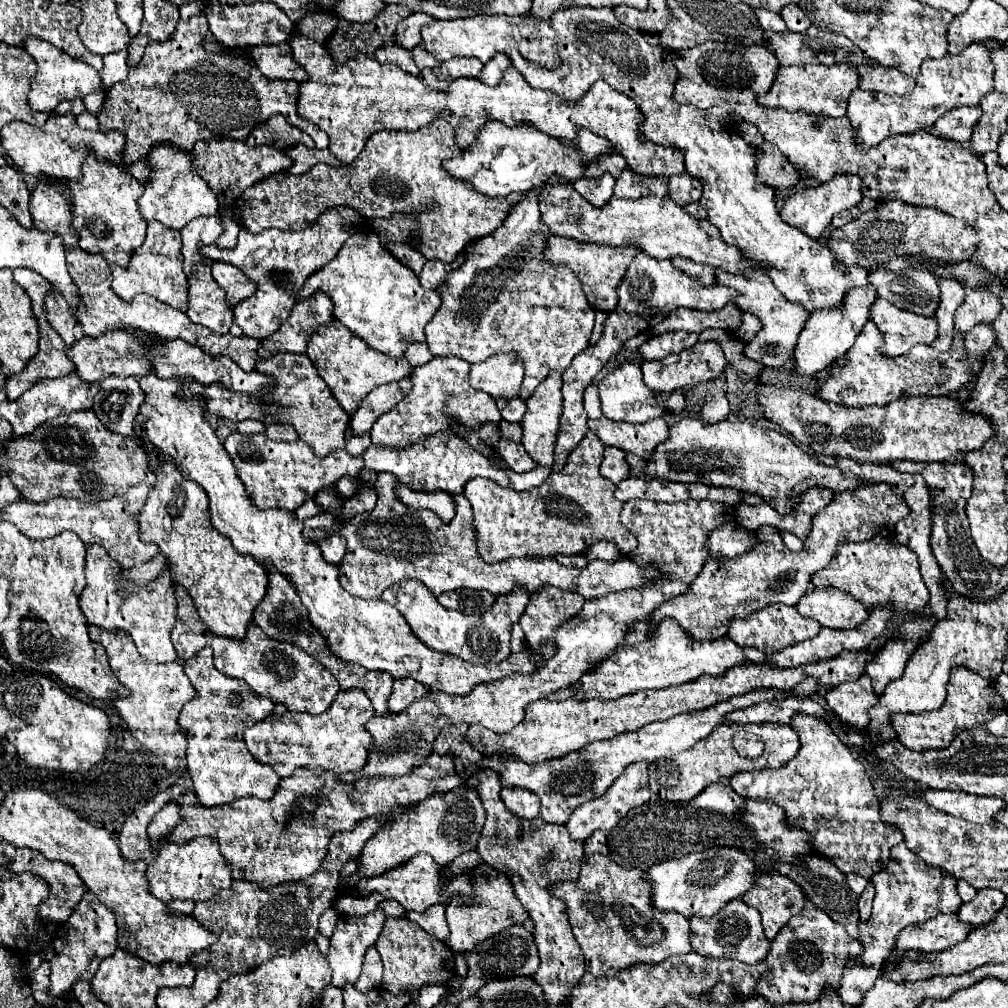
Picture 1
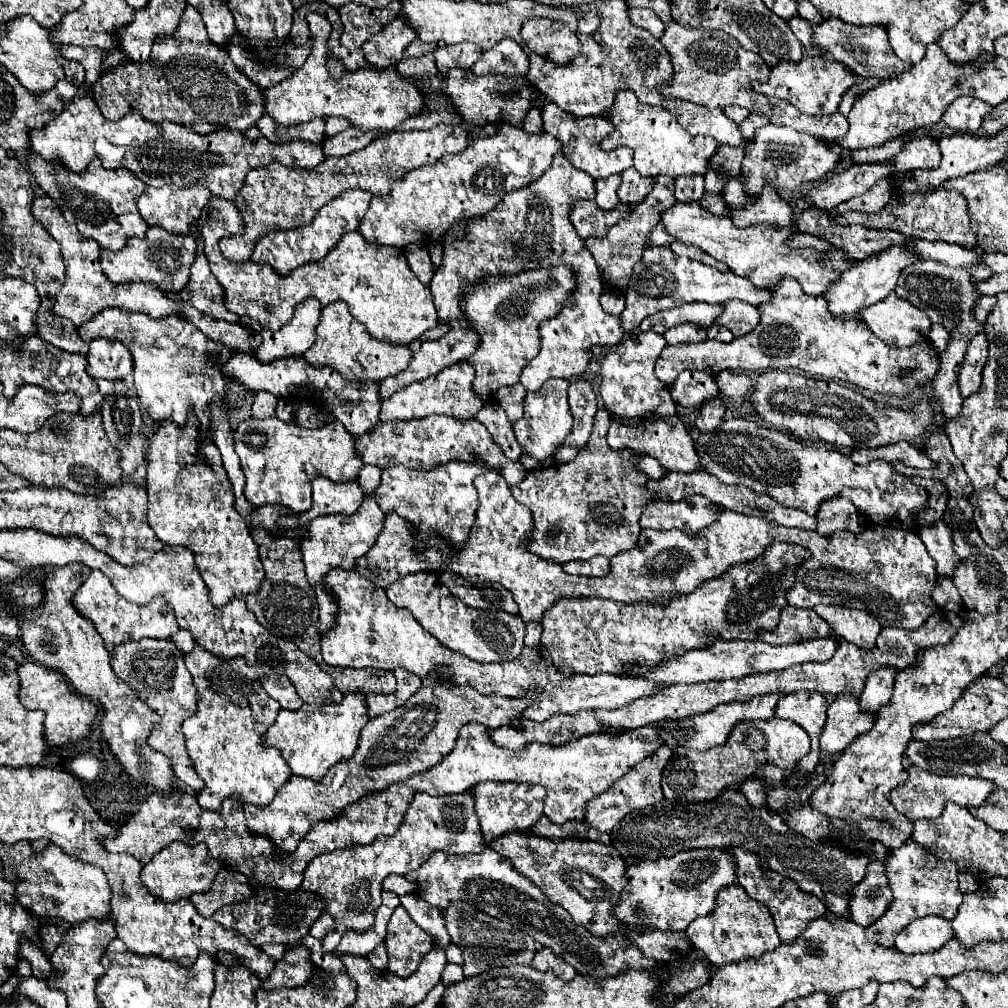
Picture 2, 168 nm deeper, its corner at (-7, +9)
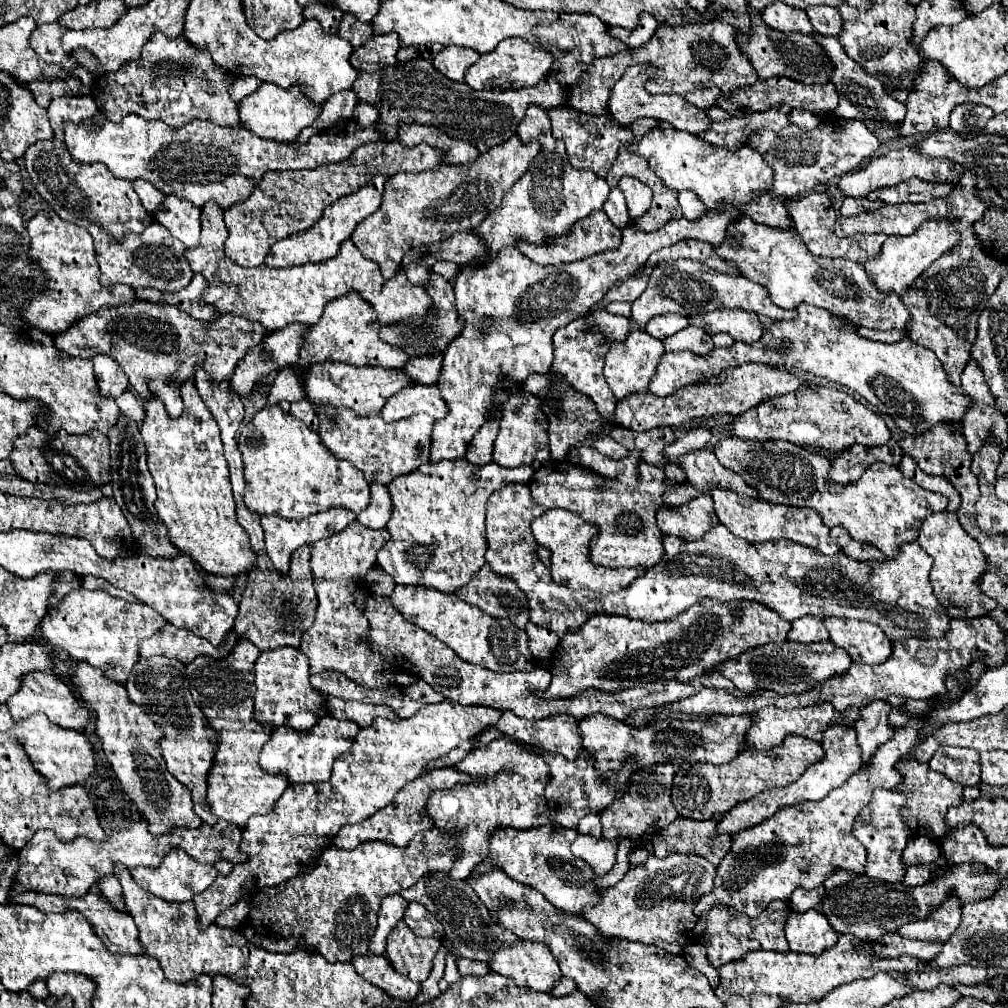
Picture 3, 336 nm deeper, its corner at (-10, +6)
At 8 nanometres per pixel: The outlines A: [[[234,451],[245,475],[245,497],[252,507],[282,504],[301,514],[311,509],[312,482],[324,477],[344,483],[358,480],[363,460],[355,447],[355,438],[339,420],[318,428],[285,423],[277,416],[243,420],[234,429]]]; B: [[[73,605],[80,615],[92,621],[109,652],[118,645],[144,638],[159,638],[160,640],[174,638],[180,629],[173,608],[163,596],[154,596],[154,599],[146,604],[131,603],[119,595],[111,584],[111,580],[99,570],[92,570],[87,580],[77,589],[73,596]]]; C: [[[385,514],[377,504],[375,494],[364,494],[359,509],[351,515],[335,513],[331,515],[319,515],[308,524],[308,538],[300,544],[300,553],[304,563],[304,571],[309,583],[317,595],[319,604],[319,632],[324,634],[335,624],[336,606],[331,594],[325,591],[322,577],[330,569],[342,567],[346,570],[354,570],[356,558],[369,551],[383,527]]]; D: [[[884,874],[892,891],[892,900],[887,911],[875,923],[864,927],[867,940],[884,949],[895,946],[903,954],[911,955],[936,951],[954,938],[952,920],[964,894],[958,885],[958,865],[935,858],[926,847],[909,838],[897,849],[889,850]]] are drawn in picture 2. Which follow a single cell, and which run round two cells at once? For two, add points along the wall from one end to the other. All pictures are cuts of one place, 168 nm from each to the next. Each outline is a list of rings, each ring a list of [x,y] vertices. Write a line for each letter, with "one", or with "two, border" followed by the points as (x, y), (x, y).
A: one
B: one
C: one
D: two, border (951, 920), (939, 914), (927, 914), (914, 918), (894, 937), (894, 945)

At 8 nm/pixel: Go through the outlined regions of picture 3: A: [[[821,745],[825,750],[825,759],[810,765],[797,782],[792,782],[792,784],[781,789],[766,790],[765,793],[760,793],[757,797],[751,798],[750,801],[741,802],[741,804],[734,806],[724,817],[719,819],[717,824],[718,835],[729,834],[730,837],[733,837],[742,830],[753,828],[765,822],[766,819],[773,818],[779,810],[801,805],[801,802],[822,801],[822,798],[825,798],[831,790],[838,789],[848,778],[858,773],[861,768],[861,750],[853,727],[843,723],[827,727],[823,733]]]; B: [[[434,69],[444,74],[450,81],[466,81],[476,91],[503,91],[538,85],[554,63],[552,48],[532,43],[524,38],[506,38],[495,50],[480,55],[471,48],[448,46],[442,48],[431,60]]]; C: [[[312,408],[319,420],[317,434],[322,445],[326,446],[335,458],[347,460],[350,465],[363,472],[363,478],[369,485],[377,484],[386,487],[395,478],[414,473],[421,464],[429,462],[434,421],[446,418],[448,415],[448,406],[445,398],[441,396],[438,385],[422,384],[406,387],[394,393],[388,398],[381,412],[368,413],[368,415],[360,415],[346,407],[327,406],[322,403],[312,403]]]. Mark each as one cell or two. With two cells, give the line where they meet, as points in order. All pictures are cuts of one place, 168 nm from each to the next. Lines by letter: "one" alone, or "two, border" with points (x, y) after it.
A: one
B: two, border (481, 55), (465, 72), (464, 80)
C: two, border (381, 412), (380, 415), (389, 422), (419, 412), (428, 413), (434, 419)

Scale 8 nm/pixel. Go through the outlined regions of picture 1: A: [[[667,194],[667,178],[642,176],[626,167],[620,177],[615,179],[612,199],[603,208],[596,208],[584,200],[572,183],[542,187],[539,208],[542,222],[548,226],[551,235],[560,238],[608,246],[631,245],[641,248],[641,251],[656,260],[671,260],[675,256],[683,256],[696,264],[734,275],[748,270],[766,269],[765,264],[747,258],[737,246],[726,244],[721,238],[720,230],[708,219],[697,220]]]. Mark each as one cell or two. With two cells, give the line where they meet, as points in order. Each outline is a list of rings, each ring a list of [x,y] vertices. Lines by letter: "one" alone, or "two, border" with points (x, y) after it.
A: two, border (613, 195), (623, 198), (637, 198), (648, 194), (666, 195)

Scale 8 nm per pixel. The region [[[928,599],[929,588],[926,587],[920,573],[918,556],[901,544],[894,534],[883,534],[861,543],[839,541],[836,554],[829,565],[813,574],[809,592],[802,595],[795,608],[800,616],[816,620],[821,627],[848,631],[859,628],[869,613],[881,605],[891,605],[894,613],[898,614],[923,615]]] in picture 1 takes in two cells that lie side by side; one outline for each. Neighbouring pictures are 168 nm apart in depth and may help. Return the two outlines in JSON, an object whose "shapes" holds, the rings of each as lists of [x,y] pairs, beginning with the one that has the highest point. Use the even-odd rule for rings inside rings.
{"shapes":[[[[894,534],[876,535],[861,543],[839,541],[829,565],[813,574],[811,588],[836,588],[847,592],[869,613],[875,607],[891,605],[894,613],[923,615],[929,599],[929,588],[920,573],[918,556],[901,544]]],[[[810,588],[795,604],[800,616],[814,619],[821,627],[848,631],[857,629],[869,612],[847,592],[836,588]]]]}

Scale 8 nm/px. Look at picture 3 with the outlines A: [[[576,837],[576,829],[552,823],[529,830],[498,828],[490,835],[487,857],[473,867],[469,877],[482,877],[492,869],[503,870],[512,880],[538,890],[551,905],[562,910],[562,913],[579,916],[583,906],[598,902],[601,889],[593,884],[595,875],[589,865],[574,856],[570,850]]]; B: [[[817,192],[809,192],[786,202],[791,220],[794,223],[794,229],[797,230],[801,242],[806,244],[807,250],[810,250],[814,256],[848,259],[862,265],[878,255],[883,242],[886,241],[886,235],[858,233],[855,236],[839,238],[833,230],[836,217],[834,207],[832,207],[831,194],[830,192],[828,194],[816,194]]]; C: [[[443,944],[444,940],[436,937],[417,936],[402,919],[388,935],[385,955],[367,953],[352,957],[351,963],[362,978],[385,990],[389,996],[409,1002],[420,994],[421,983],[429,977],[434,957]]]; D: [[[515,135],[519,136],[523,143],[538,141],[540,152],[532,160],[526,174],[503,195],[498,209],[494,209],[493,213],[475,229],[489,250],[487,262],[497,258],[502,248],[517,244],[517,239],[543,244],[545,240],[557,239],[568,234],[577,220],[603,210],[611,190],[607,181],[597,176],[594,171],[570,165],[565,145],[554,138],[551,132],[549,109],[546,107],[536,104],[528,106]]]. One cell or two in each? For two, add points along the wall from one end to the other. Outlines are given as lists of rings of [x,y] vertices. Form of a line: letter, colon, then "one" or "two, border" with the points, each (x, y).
A: one
B: one
C: two, border (385, 954), (389, 963), (396, 971), (411, 981), (420, 983)
D: one

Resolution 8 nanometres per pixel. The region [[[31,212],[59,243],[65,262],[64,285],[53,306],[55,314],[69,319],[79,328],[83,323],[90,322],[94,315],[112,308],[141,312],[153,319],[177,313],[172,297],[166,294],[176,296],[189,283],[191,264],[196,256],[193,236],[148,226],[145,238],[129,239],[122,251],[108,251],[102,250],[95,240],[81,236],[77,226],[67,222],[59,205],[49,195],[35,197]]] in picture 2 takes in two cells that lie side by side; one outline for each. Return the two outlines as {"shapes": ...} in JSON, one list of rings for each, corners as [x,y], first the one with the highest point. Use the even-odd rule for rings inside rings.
{"shapes":[[[[49,195],[35,197],[31,208],[33,215],[43,223],[45,230],[61,246],[61,256],[65,262],[66,272],[63,288],[57,294],[53,311],[60,317],[69,319],[75,327],[83,326],[90,322],[94,315],[101,311],[119,308],[124,311],[141,312],[153,319],[163,319],[171,314],[176,314],[171,296],[164,294],[161,289],[149,282],[131,282],[116,284],[109,281],[103,273],[100,264],[102,247],[93,239],[84,238],[80,235],[77,226],[67,222],[59,205]]],[[[148,226],[146,237],[129,239],[122,251],[101,251],[100,264],[109,281],[116,284],[149,282],[164,294],[176,296],[189,283],[191,264],[195,261],[196,243],[190,234],[180,235],[163,227]]]]}

